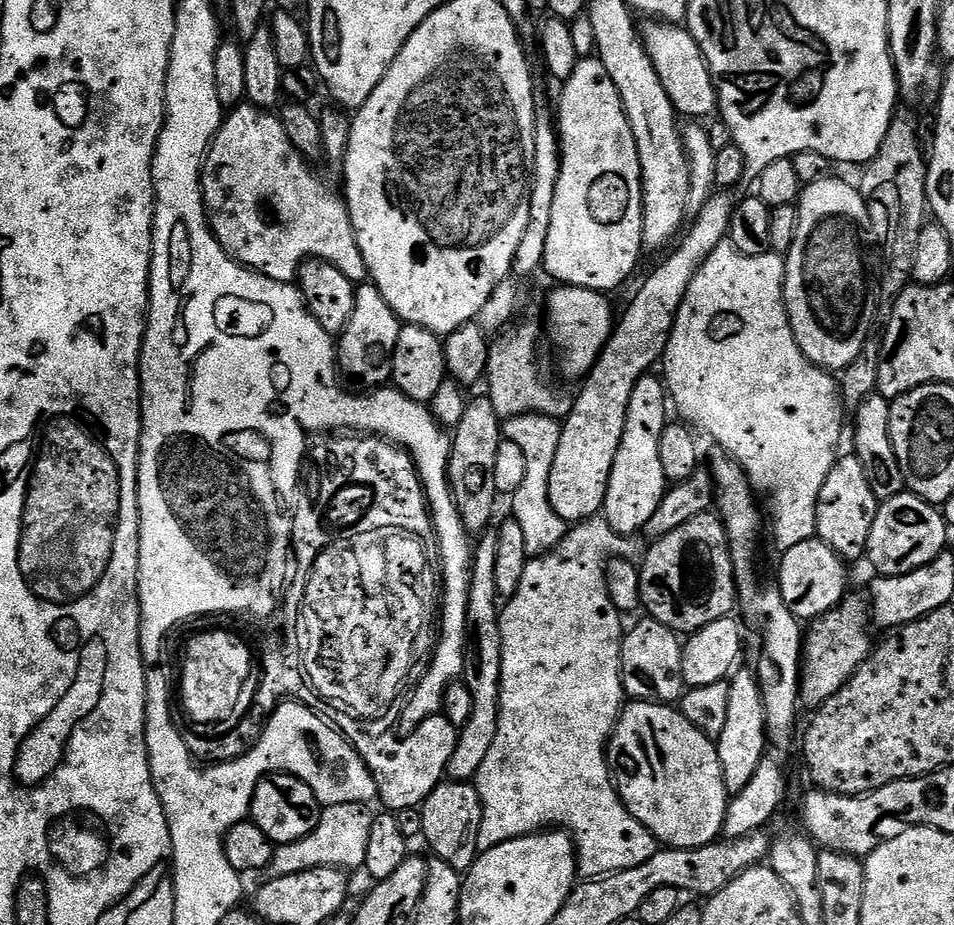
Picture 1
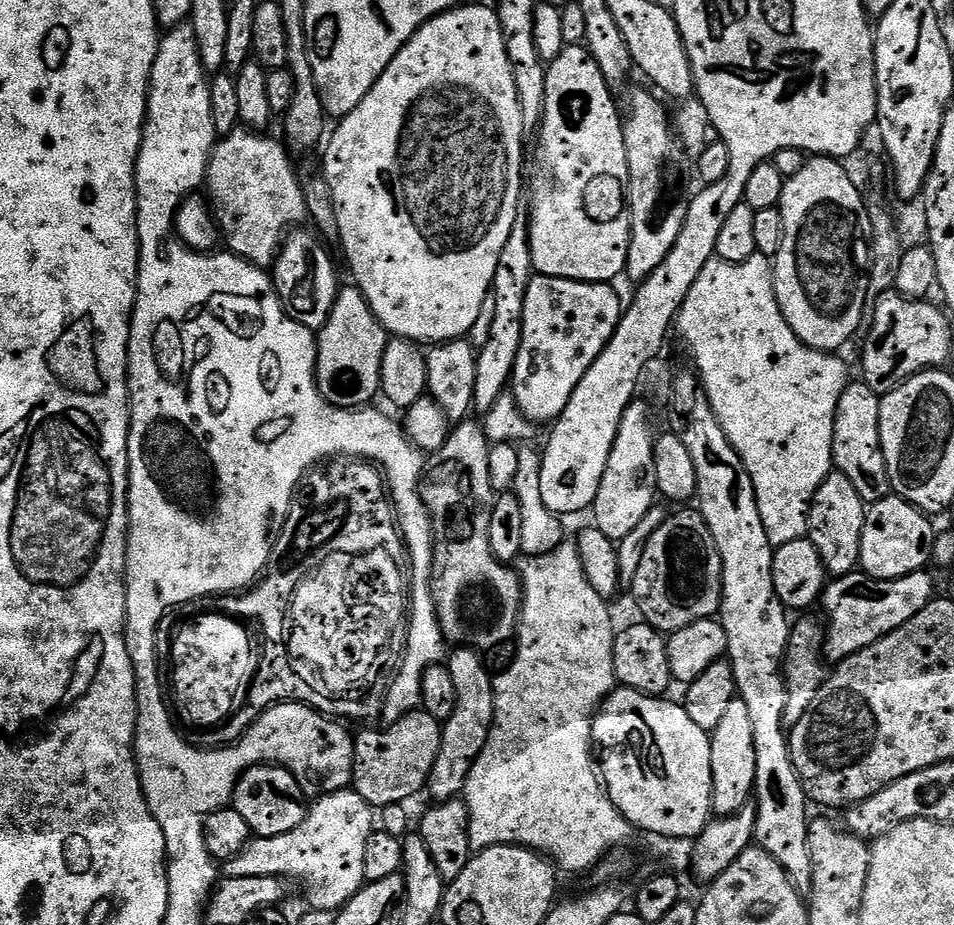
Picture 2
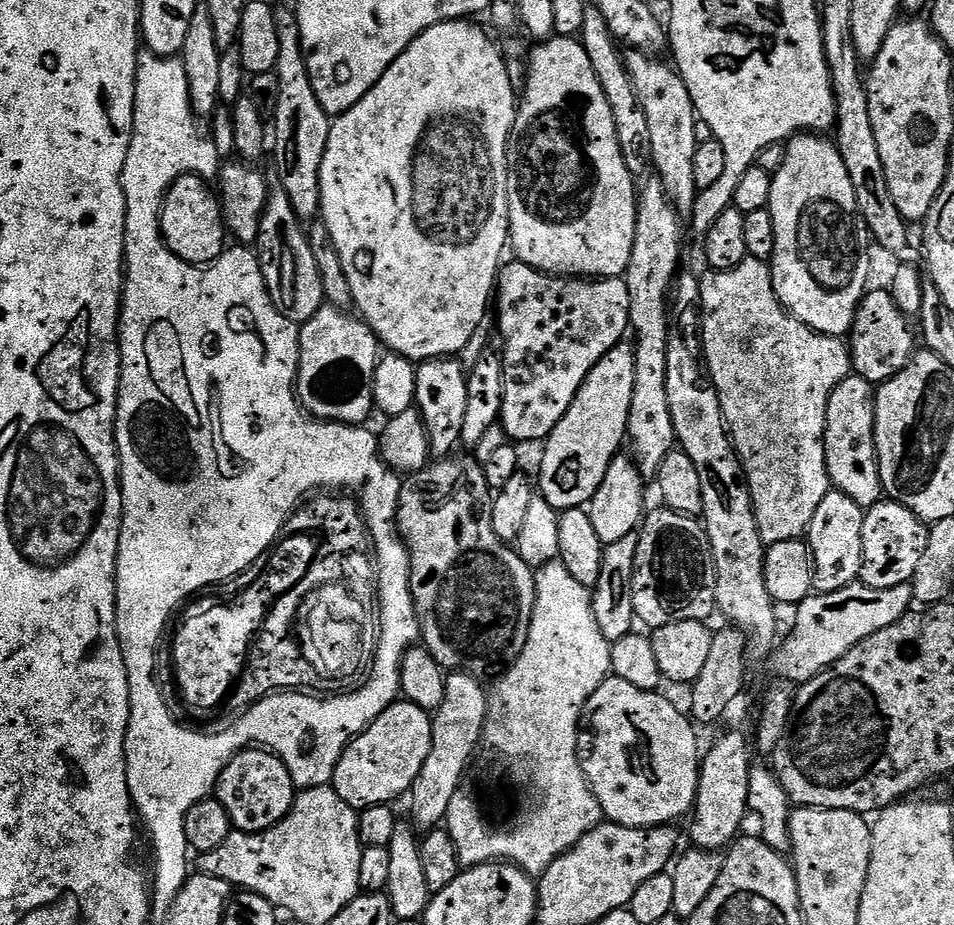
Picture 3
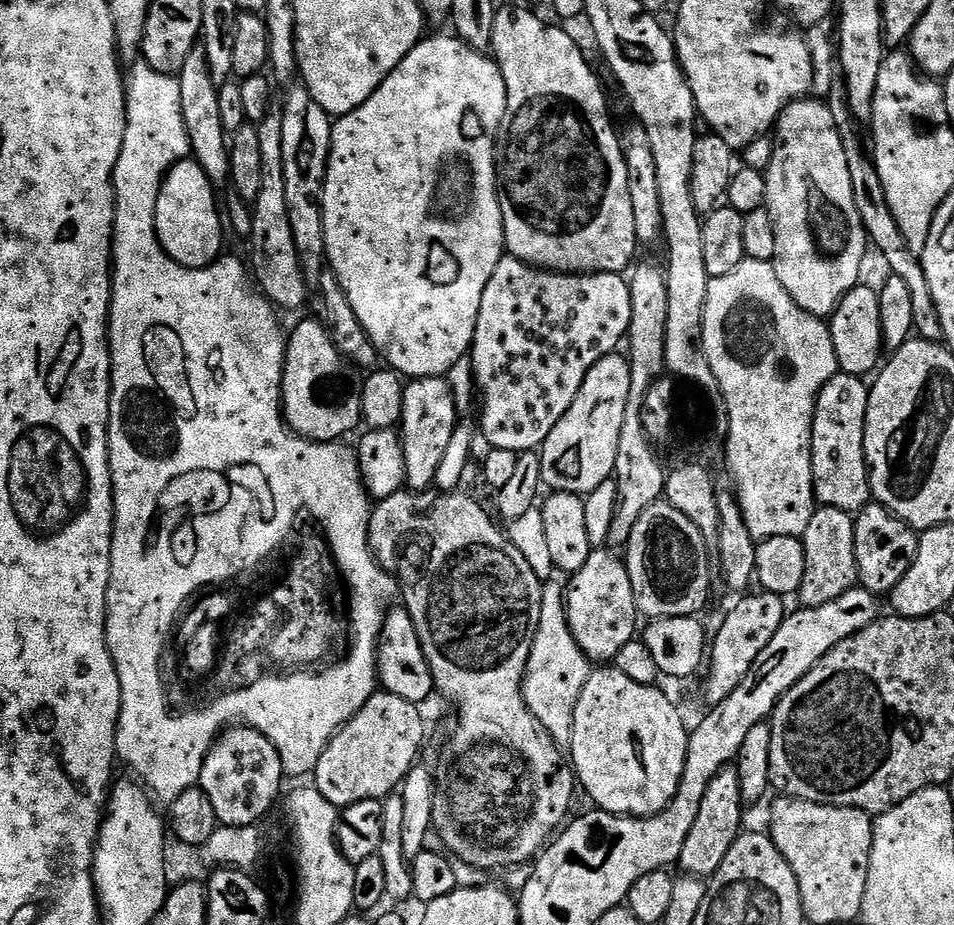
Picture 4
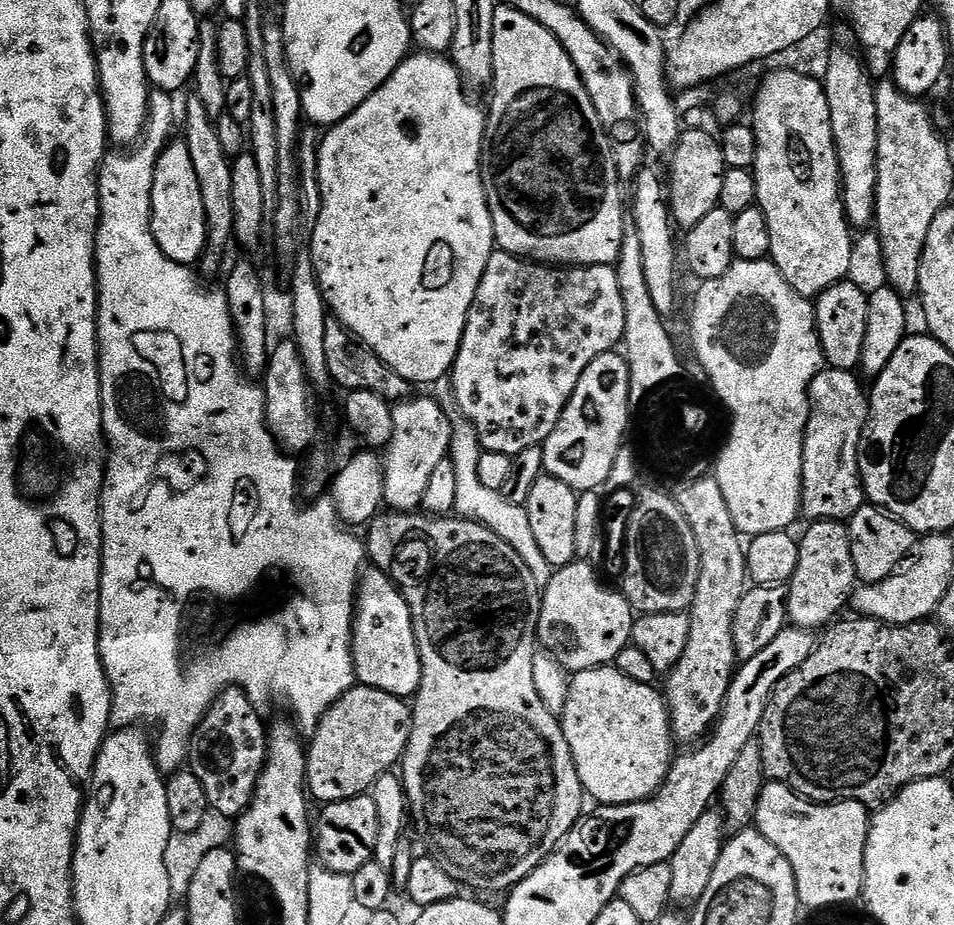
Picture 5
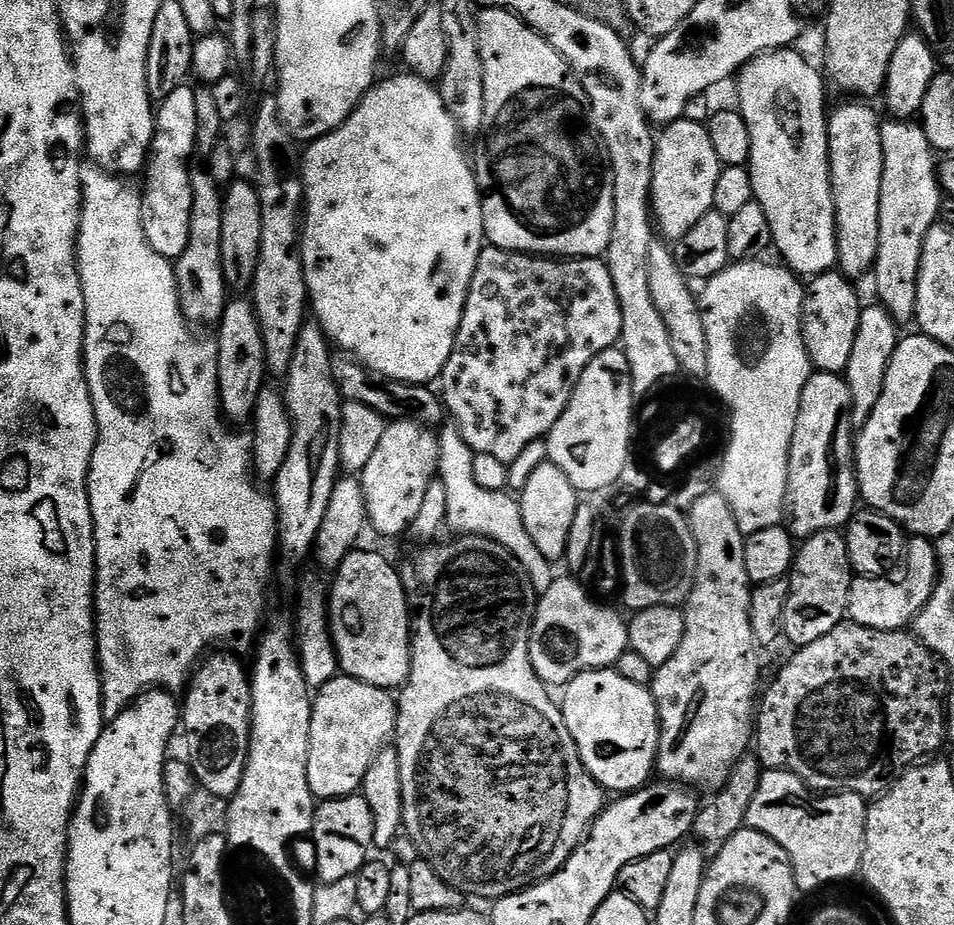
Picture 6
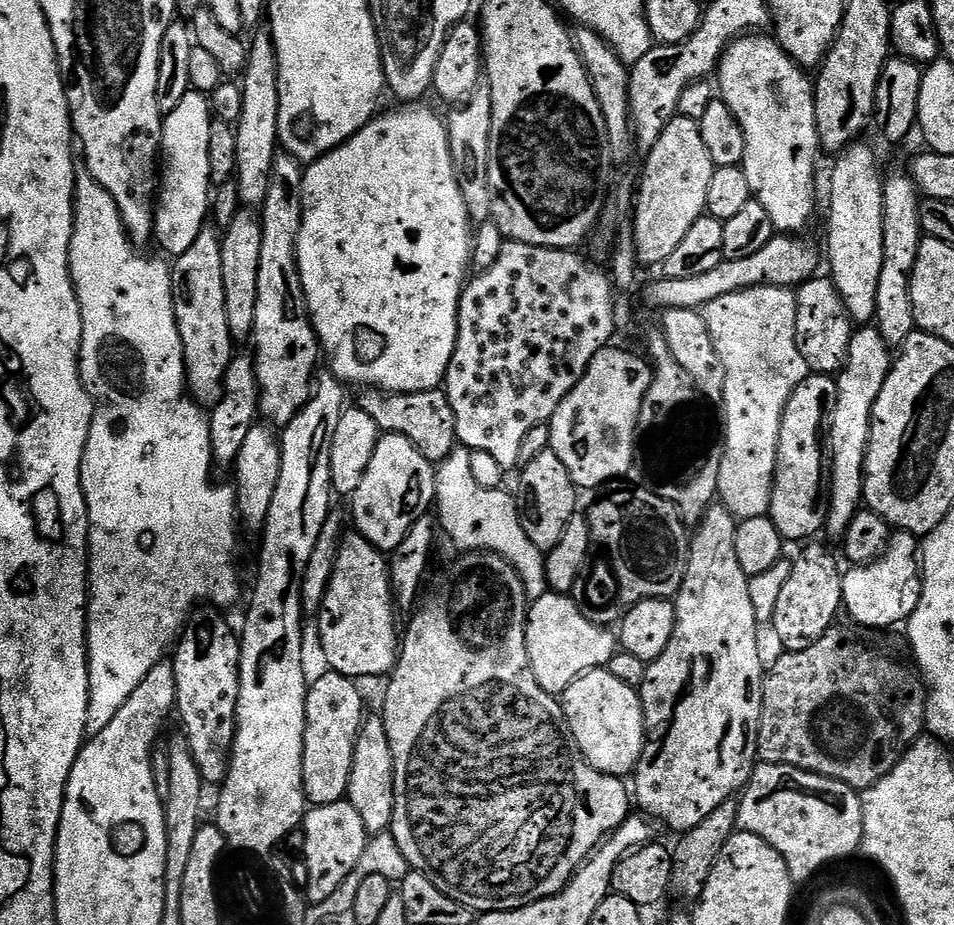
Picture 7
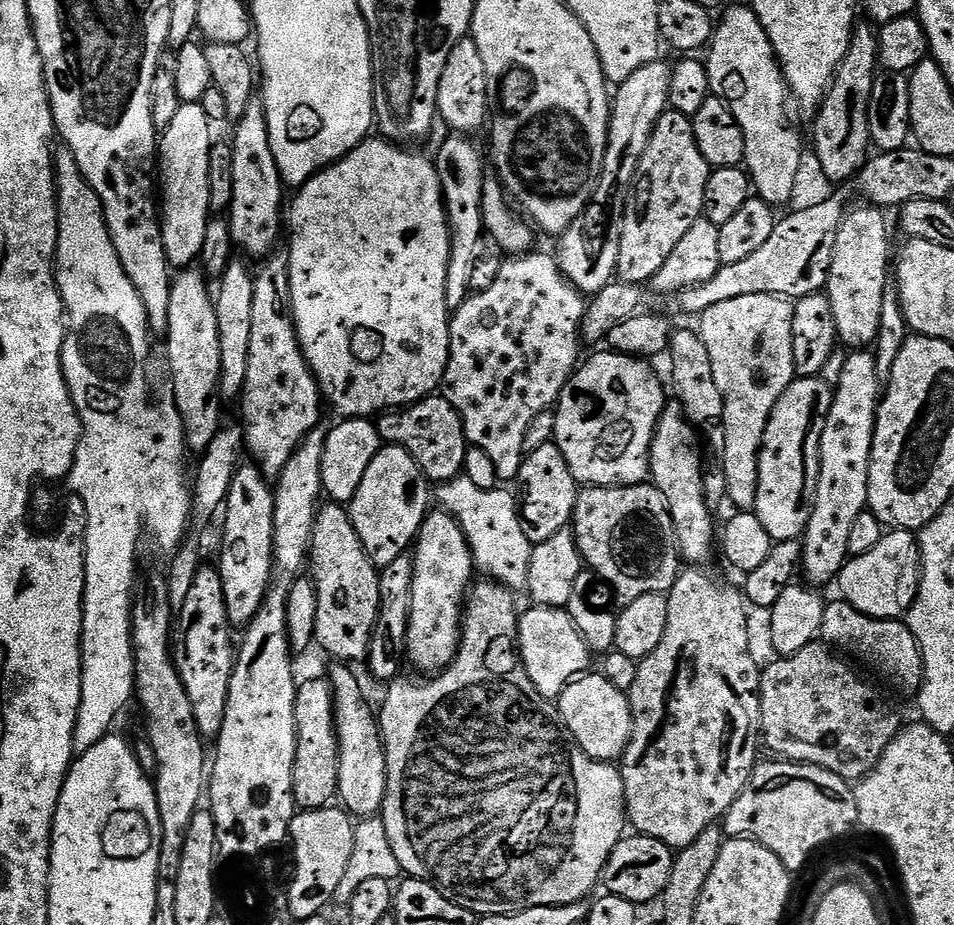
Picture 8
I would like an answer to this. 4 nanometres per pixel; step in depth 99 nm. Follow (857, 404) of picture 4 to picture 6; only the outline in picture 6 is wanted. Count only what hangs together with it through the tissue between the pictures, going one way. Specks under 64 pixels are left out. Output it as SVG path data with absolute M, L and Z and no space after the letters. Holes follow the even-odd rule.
M813 371L802 390L798 418L794 422L794 434L790 442L786 527L797 541L803 542L819 532L843 529L856 511L858 485L854 467L854 425L850 386L841 373Z

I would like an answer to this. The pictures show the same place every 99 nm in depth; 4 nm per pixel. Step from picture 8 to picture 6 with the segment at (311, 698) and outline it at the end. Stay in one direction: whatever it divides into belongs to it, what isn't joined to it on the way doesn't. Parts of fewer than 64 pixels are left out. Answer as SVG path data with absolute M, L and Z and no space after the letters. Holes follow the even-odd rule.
M336 674L320 689L315 689L310 718L310 750L306 774L310 782L310 790L317 801L337 800L343 796L357 795L364 787L366 770L370 770L370 762L378 758L383 748L389 747L396 735L397 697L387 688L375 688L366 682L358 682L358 678Z

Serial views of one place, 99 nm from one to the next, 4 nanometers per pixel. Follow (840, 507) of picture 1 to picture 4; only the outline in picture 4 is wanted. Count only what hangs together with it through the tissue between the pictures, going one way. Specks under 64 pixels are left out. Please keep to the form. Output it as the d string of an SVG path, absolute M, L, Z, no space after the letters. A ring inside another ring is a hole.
M817 507L803 534L806 550L806 574L802 574L802 586L798 593L799 603L805 608L826 606L834 598L842 598L846 590L857 587L856 555L854 554L854 530L856 521L853 513Z

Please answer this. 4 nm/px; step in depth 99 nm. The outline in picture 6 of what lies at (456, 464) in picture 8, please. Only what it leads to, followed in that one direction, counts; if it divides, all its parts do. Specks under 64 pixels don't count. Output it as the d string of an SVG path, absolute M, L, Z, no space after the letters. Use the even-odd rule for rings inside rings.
M337 351L333 355L332 373L334 382L345 401L362 402L362 406L370 406L372 410L378 410L378 414L392 420L413 420L429 426L445 423L443 420L444 416L446 420L446 405L437 393L435 396L431 392L433 390L431 387L422 384L407 384L401 380L384 376L361 364L355 356L350 356L347 352L342 351Z

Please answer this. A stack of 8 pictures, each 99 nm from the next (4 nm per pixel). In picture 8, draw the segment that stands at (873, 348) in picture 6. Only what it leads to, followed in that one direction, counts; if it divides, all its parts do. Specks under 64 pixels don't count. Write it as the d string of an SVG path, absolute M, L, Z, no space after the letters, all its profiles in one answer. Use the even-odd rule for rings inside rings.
M852 350L845 358L841 380L834 386L830 414L822 430L820 473L816 487L816 505L804 532L802 572L812 586L828 584L839 577L850 557L850 529L858 514L868 507L868 467L872 453L872 435L876 429L876 409L882 399L882 381L878 378L876 357L868 350Z

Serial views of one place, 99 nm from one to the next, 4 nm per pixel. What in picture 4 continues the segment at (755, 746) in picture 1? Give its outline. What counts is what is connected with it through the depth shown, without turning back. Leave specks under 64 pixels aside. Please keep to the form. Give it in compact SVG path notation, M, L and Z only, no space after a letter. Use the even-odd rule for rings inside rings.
M726 767L717 774L714 782L710 782L710 786L706 786L702 806L698 809L698 818L694 821L694 827L682 846L682 854L678 861L679 871L701 878L713 876L718 866L722 866L722 858L730 854L730 846L734 846L734 842L745 827L744 811L746 805L742 798L740 773L735 767Z

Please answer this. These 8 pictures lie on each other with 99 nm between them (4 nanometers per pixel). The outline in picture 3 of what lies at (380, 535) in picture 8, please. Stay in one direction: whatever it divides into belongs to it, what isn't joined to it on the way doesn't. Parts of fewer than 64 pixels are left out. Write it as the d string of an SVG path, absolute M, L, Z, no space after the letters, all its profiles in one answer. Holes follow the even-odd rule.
M445 358L443 360L429 360L421 363L416 369L416 403L424 425L428 431L428 441L432 456L436 458L447 458L457 451L462 434L462 418L466 418L466 386L468 373L465 365L459 364L459 359Z

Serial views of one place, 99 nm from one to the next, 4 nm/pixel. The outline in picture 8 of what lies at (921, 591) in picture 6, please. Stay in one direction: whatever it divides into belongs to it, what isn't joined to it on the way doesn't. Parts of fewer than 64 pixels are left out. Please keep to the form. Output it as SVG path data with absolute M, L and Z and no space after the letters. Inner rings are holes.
M888 530L885 531L884 536L878 542L878 546L874 546L874 550L866 550L866 554L853 556L844 565L838 577L839 595L850 606L854 606L854 610L858 610L870 618L875 620L899 620L916 601L916 591L920 588L920 569L920 541L917 533Z

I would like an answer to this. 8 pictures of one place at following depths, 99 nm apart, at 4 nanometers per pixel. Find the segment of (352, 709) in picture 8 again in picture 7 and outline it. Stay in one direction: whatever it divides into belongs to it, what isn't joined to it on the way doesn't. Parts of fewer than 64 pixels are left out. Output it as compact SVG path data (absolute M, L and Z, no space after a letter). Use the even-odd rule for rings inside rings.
M369 715L360 725L352 755L346 799L354 806L354 810L358 810L362 826L366 826L369 837L391 829L394 818L394 758L390 750L390 738L386 738L383 715Z

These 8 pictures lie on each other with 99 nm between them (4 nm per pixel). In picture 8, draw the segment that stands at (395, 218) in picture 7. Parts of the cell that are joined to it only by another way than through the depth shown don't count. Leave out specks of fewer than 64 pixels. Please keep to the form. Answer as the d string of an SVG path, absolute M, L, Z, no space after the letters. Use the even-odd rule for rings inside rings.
M369 138L369 139L366 139L366 140L363 140L363 142L361 142L361 143L360 143L360 145L358 145L358 146L357 146L357 147L356 147L356 149L355 149L355 150L354 150L354 151L352 151L352 152L351 152L351 153L350 153L350 154L346 154L346 155L345 155L345 156L344 156L344 157L343 157L343 158L341 158L341 160L340 160L340 161L338 161L338 163L336 163L336 164L331 164L331 165L330 165L330 166L329 166L329 167L328 167L328 168L323 168L323 170L322 170L322 171L321 171L321 172L319 172L319 174L318 174L318 175L316 175L316 176L311 176L311 178L310 178L310 179L308 179L308 180L307 180L307 181L306 181L306 183L305 183L305 184L301 184L301 185L299 185L299 188L298 188L298 191L297 191L297 192L300 192L300 193L298 193L298 194L297 194L297 196L296 196L296 201L294 201L294 202L293 202L293 204L292 204L292 201L291 201L291 204L290 204L290 228L291 228L291 224L292 224L292 249L290 249L290 250L288 250L288 249L287 249L287 252L286 252L286 255L287 255L287 257L288 257L288 265L289 265L289 266L290 266L290 292L291 292L291 294L292 294L292 316L293 316L293 317L294 317L294 318L295 318L295 322L296 322L296 333L297 333L297 334L298 334L298 338L299 338L299 339L300 339L300 348L301 348L301 350L303 350L303 352L304 352L304 357L305 357L305 358L306 358L306 362L307 362L307 363L308 363L308 365L309 365L309 366L310 366L310 370L311 370L311 371L312 371L312 372L313 372L313 374L314 374L314 375L315 375L315 376L316 376L316 380L317 380L317 381L318 381L318 382L319 382L319 383L320 383L320 390L321 390L321 393L322 393L322 396L323 396L323 399L324 399L324 400L325 400L325 401L327 401L327 403L328 403L328 400L329 400L329 402L330 402L330 403L332 403L332 404L333 404L333 406L334 406L334 407L336 407L336 408L337 408L337 410L338 410L338 411L340 411L340 412L341 412L341 413L340 413L340 414L339 414L339 415L340 415L340 416L341 416L341 417L344 417L344 418L376 418L376 417L379 417L379 416L380 416L380 415L381 415L381 414L383 414L383 413L385 413L385 412L387 412L387 411L389 411L389 410L395 410L395 409L398 409L398 408L406 408L406 407L408 407L408 405L410 405L410 404L417 404L417 402L419 402L419 400L423 400L423 399L424 399L424 397L426 397L426 396L431 396L431 395L433 395L433 393L435 393L435 392L436 392L436 391L437 391L437 389L439 389L439 388L440 388L440 387L441 387L441 385L443 385L443 382L444 382L444 371L445 371L445 370L446 370L446 366L447 366L447 365L448 365L448 351L449 351L449 350L450 350L450 342L451 342L451 341L452 341L452 326L451 326L451 323L450 323L450 309L449 309L449 307L448 307L448 303L447 303L447 302L446 302L446 286L447 286L447 285L448 285L448 267L450 267L450 266L451 266L451 264L452 264L452 233L451 233L451 232L449 232L449 231L448 231L448 210L447 210L447 207L446 207L446 201L445 201L445 199L444 199L444 182L443 182L443 180L441 180L441 179L440 179L440 169L439 169L439 168L437 168L437 167L436 167L436 165L435 165L435 163L433 163L433 161L432 161L432 160L431 160L431 159L429 159L429 157L428 157L428 160L427 160L427 158L426 158L426 157L424 157L424 156L419 156L419 154L418 154L418 153L416 153L416 152L412 152L412 151L416 151L416 150L409 150L409 149L408 149L408 148L407 148L407 147L404 147L404 146L401 146L401 145L399 145L399 144L397 144L397 143L395 143L395 142L393 142L393 141L391 141L391 140L385 140L385 139L383 139L383 138Z

